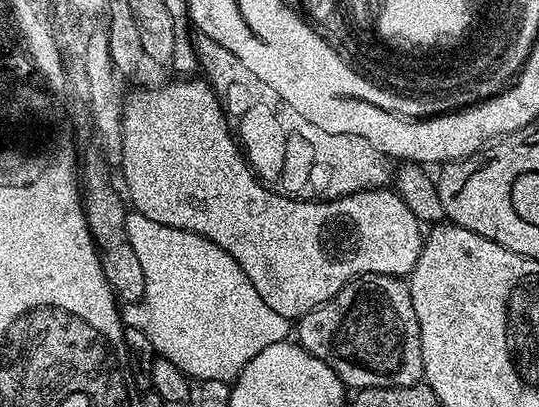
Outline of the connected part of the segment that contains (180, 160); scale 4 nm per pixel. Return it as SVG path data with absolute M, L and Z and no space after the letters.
M200 77L186 78L184 80L170 80L166 86L158 90L145 90L142 94L133 94L124 99L121 104L121 174L125 177L124 193L129 193L128 201L133 201L132 209L138 214L147 216L150 220L156 220L158 224L179 228L187 232L195 232L223 248L247 272L247 280L255 284L255 292L263 296L263 300L269 307L275 308L279 316L296 320L311 312L316 306L322 306L327 300L336 296L348 282L354 278L362 278L364 274L396 274L408 276L415 268L419 260L421 243L423 241L423 223L417 219L415 212L403 204L403 200L397 195L396 189L378 188L376 190L360 190L354 194L348 194L342 198L330 198L328 200L298 200L287 198L283 194L274 194L256 174L249 165L234 133L229 128L229 121L225 119L225 110L221 101L217 99L215 91L209 87L208 82Z

